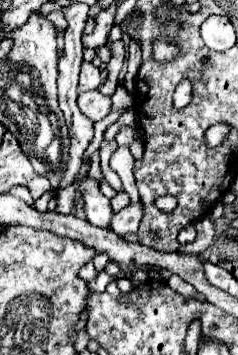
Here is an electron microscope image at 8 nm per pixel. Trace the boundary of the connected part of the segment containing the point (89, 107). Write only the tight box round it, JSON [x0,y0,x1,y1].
[77,90,111,122]

